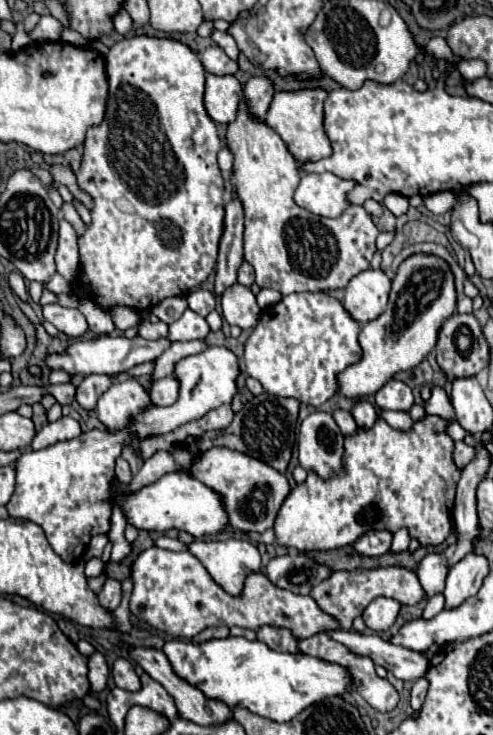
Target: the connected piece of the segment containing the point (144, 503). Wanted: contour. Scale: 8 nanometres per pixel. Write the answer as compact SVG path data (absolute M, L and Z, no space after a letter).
M185 471L167 473L159 477L159 481L145 485L137 491L127 491L127 487L117 479L111 481L111 485L115 489L111 491L107 501L111 505L119 505L127 517L127 523L139 531L143 529L143 531L163 533L169 529L177 529L177 531L187 531L195 539L199 539L203 535L215 535L223 531L227 525L227 513L221 505L221 497L209 487L205 487L201 481L189 477Z

